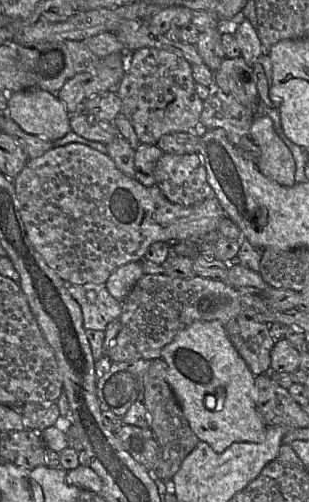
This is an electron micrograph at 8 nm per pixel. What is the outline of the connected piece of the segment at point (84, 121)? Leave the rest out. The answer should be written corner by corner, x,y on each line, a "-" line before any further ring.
84,111
71,114
70,126
74,133
105,145
120,136
113,123
97,120

